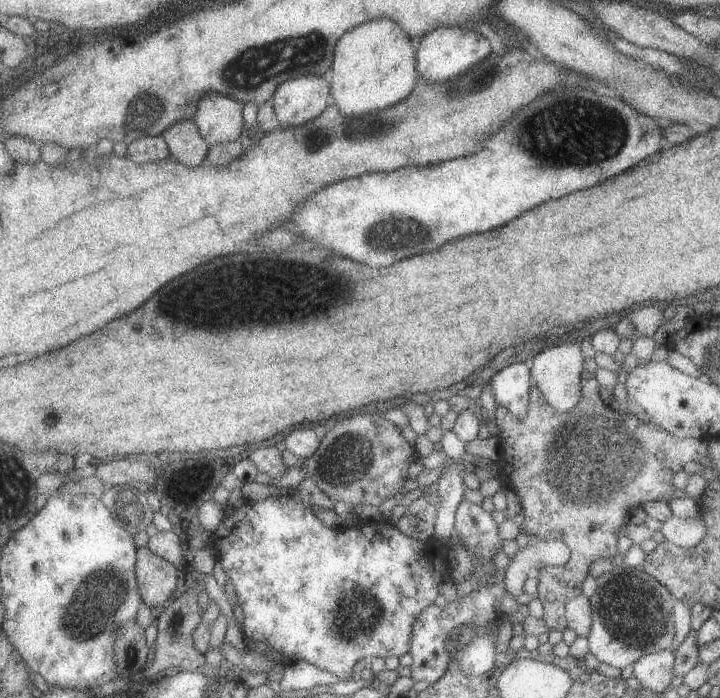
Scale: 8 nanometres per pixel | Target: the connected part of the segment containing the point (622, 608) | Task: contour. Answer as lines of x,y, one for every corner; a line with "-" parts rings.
625,565
614,566
597,578
596,590
589,599
593,618
587,636
589,652
600,662
623,669
638,662
642,656
673,650
676,635
673,607
678,600
646,571

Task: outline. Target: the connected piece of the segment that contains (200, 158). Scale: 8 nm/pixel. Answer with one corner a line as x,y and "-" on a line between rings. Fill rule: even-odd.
195,119
176,123
165,132
173,156
188,166
200,166
208,161
212,146
202,134

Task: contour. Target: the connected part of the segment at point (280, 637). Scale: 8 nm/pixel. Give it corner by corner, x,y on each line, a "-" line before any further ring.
284,494
269,497
263,502
253,502
243,504
239,508
232,507
234,514
226,515
226,520
222,522
222,526
218,530
207,536
217,552
218,557
225,572
227,573
229,582
235,585
238,592
238,600
243,607
245,613
245,622
243,626
244,638
248,648
264,654
269,660
273,660
277,664
294,664
300,660
310,660
320,668
338,674
344,681
353,678
358,673
356,662
364,660
364,658
384,658
400,657
404,654
412,652
414,644
414,625
417,623
418,616
428,608
432,608
436,602
436,598
440,593
441,585
452,581
453,568
450,566
450,545
445,546
440,540
432,541
418,540
398,528
395,523
388,521
373,522
366,520
366,524
356,526
356,528
331,527
324,524
324,520
316,514
315,505
308,502
308,497
303,495
304,501
296,500
293,495

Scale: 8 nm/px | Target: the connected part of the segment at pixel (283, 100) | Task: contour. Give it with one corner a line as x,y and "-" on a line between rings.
304,76
285,82
273,98
284,126
302,126
334,104
333,85
326,76

